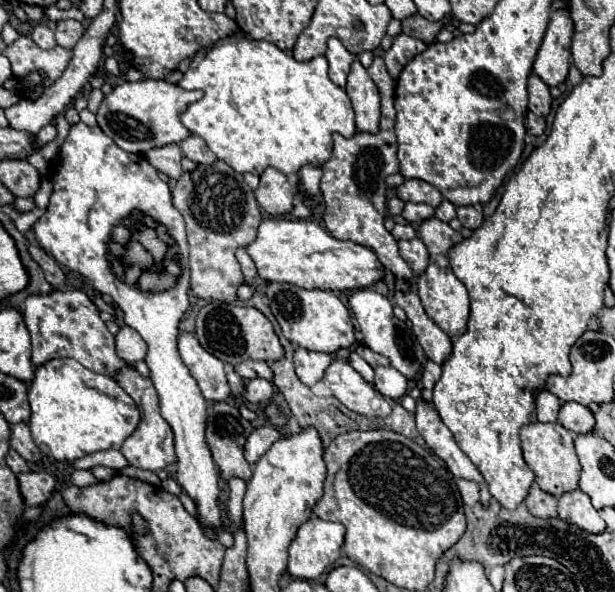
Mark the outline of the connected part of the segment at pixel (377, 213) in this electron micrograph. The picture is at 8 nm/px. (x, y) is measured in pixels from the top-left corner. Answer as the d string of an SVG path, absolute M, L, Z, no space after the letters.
M375 57L371 67L367 69L371 79L375 81L379 95L381 95L381 125L379 133L361 133L357 131L353 137L343 137L339 133L333 135L335 147L331 159L323 165L323 177L321 177L321 193L325 201L325 227L327 231L343 241L353 241L357 245L369 247L375 251L379 261L393 271L397 277L395 287L401 291L407 291L407 279L413 277L409 271L409 265L403 261L403 257L397 251L395 237L383 227L385 219L385 179L393 173L399 173L399 159L397 159L397 139L395 139L395 109L393 109L393 89L395 81L391 79L383 57Z

